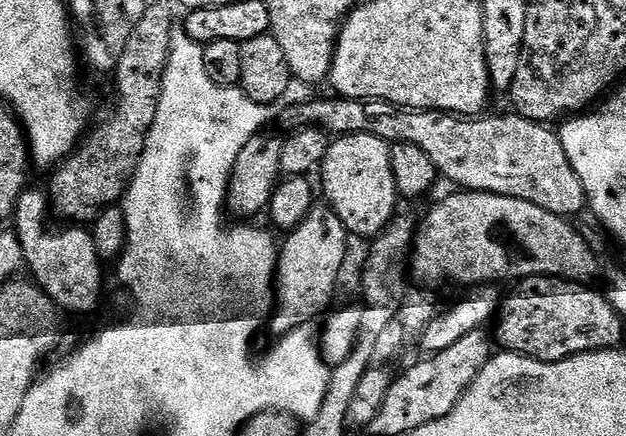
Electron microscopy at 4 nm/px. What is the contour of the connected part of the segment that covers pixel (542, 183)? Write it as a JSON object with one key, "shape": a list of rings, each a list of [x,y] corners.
{"shape":[[[308,100],[305,104],[296,104],[288,108],[280,116],[280,124],[285,133],[297,128],[321,128],[333,137],[353,136],[354,134],[374,134],[378,138],[393,144],[413,144],[418,146],[434,162],[437,173],[444,176],[457,189],[469,192],[489,192],[502,194],[510,198],[522,198],[522,202],[534,202],[534,206],[542,206],[542,210],[550,210],[550,214],[573,218],[580,211],[585,211],[588,195],[574,174],[574,166],[570,166],[570,158],[566,158],[566,150],[562,146],[559,135],[552,132],[547,123],[539,120],[527,120],[524,116],[481,115],[479,118],[461,118],[450,112],[434,112],[415,108],[400,108],[397,104],[387,104],[384,100]]]}

